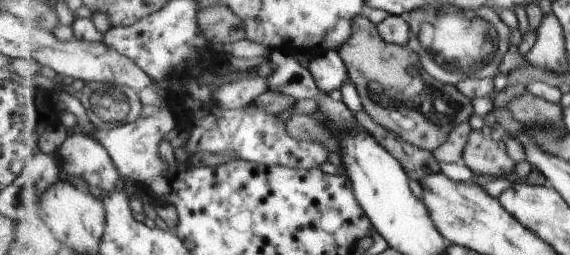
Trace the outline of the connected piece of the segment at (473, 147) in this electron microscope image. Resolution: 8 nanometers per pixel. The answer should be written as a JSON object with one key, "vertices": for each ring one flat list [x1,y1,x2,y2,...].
{"vertices":[[474,129,463,153,464,165,476,175,508,177,514,173,518,163,508,155,504,142,486,139,480,129]]}

